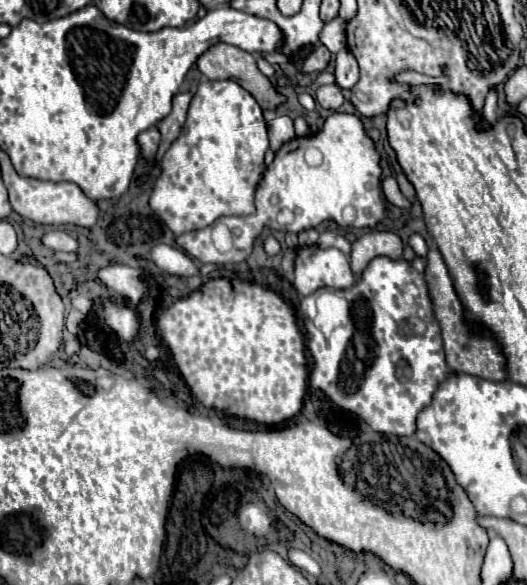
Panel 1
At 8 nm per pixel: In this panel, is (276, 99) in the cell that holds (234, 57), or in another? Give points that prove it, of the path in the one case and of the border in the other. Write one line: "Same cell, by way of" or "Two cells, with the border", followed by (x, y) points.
Same cell, by way of (251, 76)

